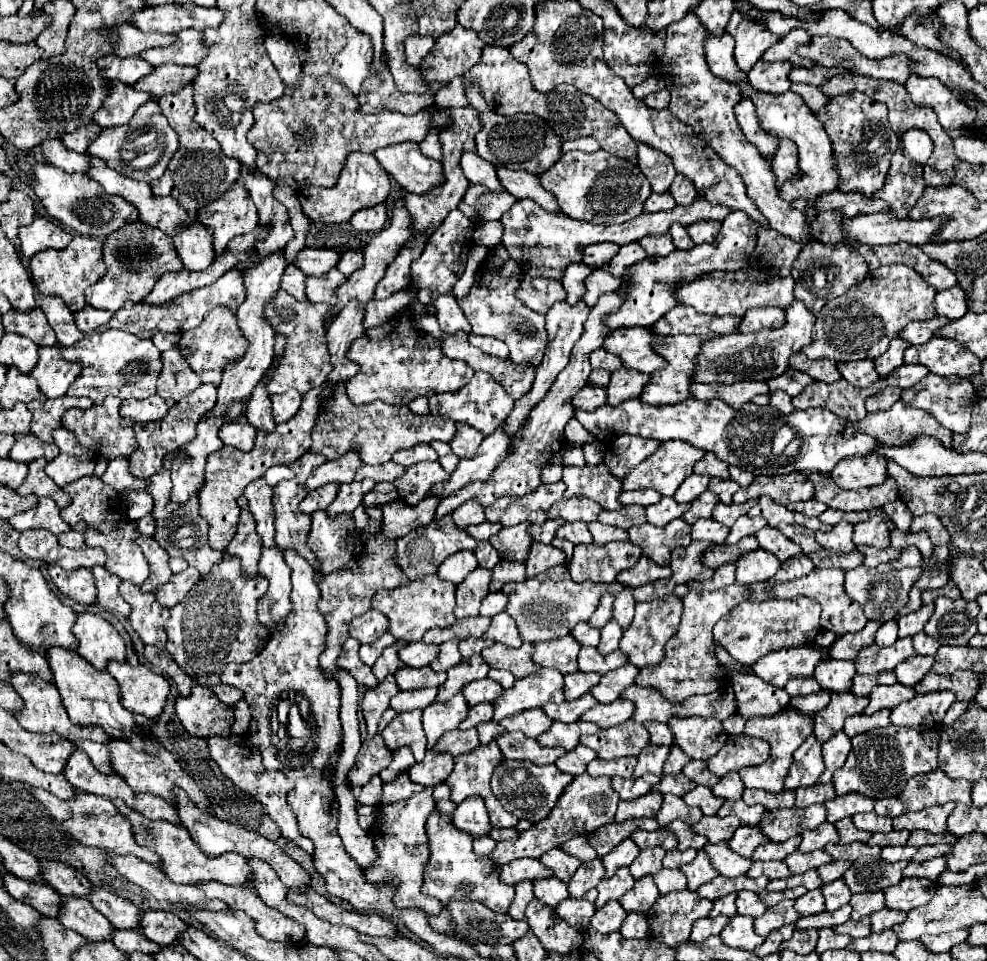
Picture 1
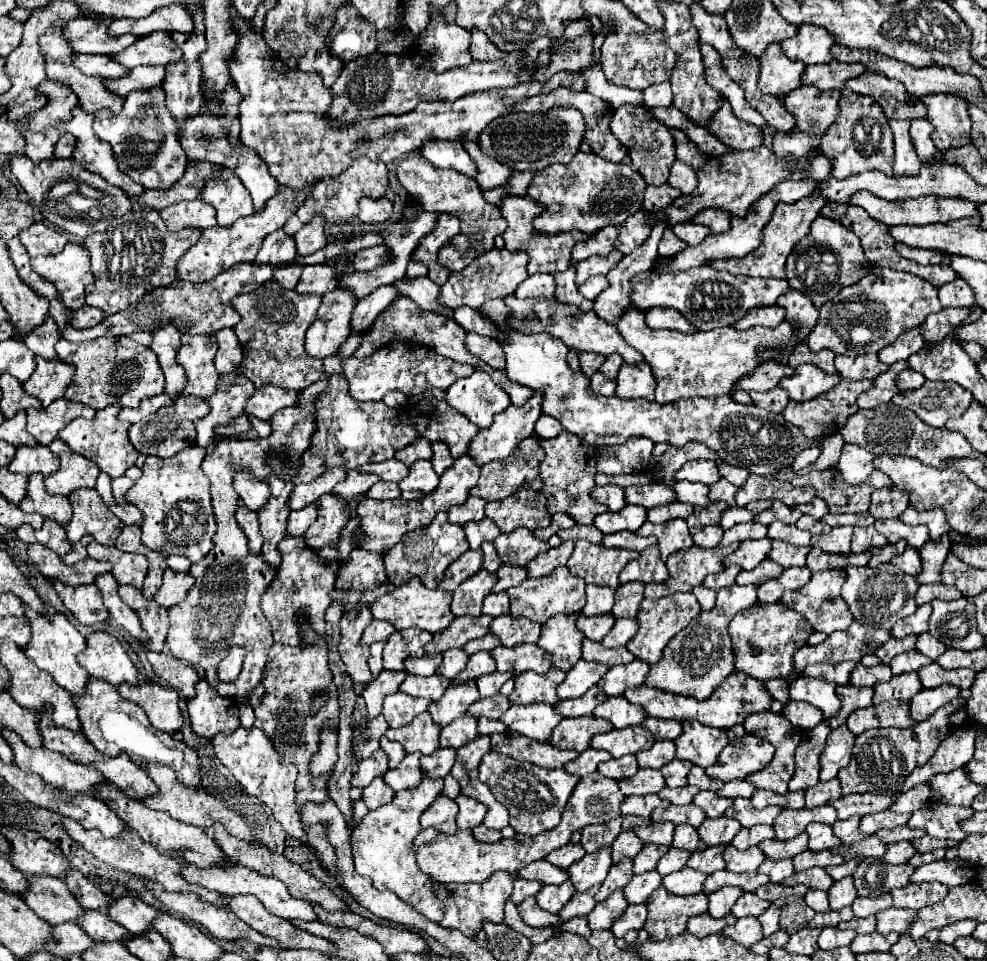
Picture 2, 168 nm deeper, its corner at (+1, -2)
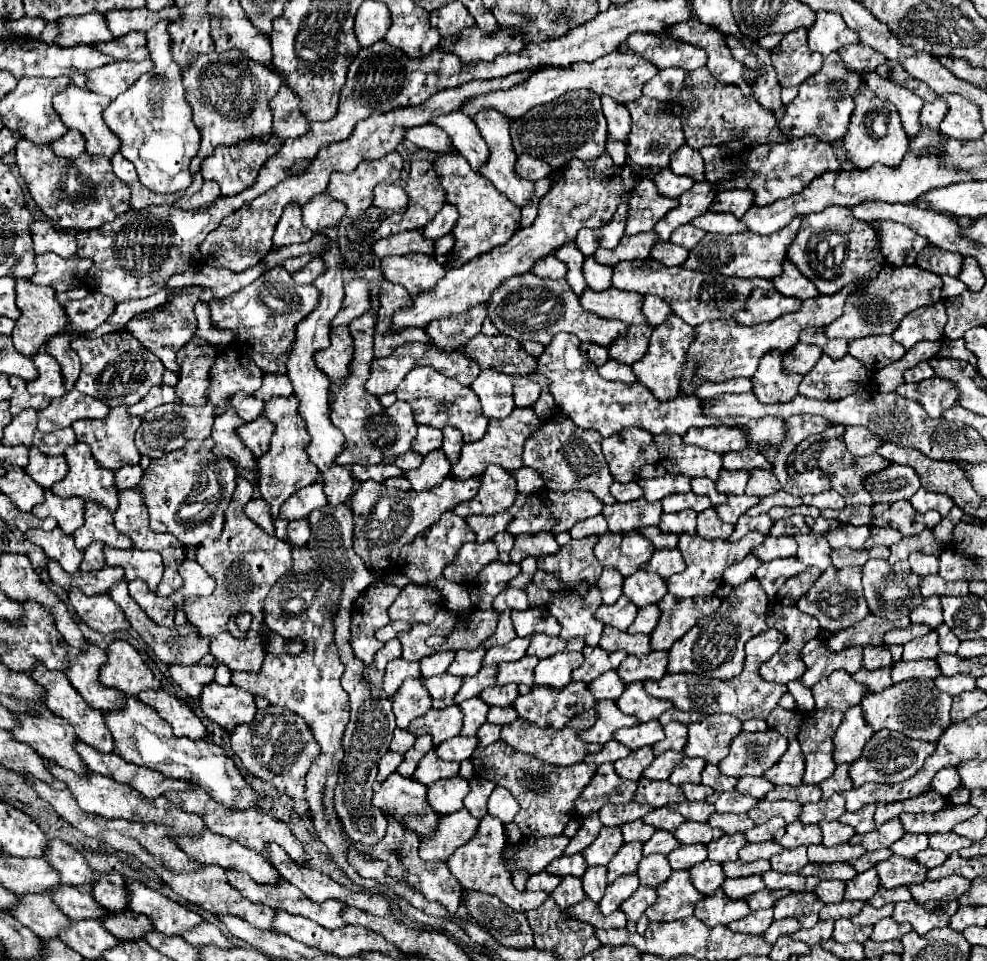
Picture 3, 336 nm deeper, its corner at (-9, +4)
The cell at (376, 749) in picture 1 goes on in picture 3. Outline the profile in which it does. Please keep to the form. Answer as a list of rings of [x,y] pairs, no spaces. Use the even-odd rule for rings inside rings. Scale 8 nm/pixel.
[[[387,751],[387,753],[381,757],[381,761],[379,761],[377,781],[379,781],[379,783],[381,783],[381,781],[385,781],[385,777],[387,777],[389,773],[393,773],[393,771],[401,765],[401,761],[403,761],[403,755],[393,753],[393,751]]]

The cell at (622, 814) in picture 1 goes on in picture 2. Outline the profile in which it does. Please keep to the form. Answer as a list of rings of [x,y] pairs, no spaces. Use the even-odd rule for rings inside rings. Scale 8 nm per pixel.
[[[643,795],[643,797],[625,797],[621,805],[623,815],[639,815],[639,817],[651,817],[651,811],[655,807],[663,805],[663,801],[657,795]]]

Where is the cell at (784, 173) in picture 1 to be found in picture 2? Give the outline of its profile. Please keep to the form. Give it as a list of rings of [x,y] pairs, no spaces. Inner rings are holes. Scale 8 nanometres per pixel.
[[[801,85],[799,89],[791,91],[791,95],[785,97],[785,107],[791,115],[795,115],[795,131],[775,131],[773,135],[773,153],[783,159],[787,155],[805,157],[813,149],[819,149],[821,137],[829,129],[831,123],[839,117],[839,95],[841,91],[819,91],[811,85]]]

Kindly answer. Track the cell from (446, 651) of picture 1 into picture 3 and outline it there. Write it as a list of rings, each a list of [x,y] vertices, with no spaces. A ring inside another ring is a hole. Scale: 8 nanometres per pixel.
[[[477,647],[473,651],[461,649],[455,653],[455,661],[449,665],[447,673],[451,675],[459,675],[459,677],[467,677],[473,675],[481,669],[481,657],[485,655],[485,647]]]

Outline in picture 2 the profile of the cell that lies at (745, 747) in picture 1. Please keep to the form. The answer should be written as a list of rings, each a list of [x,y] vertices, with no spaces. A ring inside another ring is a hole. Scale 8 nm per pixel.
[[[745,735],[741,739],[731,741],[719,755],[717,763],[707,769],[711,779],[733,781],[745,779],[747,775],[761,771],[773,759],[775,747],[757,735]]]

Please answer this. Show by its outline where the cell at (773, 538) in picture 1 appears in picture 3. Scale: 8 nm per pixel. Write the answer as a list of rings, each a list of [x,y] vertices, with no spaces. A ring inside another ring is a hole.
[[[809,533],[809,535],[797,535],[795,537],[799,549],[797,549],[797,559],[805,565],[815,565],[819,569],[827,569],[831,565],[829,561],[829,553],[831,553],[831,547],[829,543],[825,541],[823,535],[817,535],[817,533]]]

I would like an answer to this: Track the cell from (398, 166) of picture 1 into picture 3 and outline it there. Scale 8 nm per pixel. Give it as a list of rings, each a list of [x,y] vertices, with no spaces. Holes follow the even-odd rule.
[[[443,155],[435,159],[433,169],[441,181],[441,189],[445,191],[445,203],[451,203],[459,209],[459,217],[465,221],[465,227],[453,227],[455,245],[447,253],[445,267],[455,269],[465,265],[477,255],[483,255],[503,243],[507,243],[513,233],[517,231],[521,209],[517,209],[503,193],[499,193],[491,181],[487,181],[483,175],[473,173],[465,157],[461,155]]]

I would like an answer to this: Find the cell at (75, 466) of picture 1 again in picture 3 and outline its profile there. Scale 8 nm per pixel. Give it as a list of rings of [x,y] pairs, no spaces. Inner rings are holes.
[[[75,443],[67,449],[65,459],[69,463],[69,471],[65,479],[51,487],[51,491],[59,497],[79,495],[83,499],[93,499],[105,503],[111,511],[117,509],[117,489],[113,481],[113,471],[101,469],[93,455],[89,453],[89,445]]]

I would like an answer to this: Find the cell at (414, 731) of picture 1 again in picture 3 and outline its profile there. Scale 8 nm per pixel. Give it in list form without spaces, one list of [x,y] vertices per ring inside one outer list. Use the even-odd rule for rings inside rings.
[[[457,705],[445,709],[431,709],[425,717],[417,717],[417,721],[409,725],[409,733],[413,733],[415,737],[431,735],[433,743],[441,745],[453,735],[459,735],[461,721],[463,721],[463,713]]]

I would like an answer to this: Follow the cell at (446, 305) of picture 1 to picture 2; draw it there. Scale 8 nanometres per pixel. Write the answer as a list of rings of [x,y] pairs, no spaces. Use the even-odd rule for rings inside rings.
[[[415,277],[415,279],[397,279],[395,289],[405,295],[411,297],[419,307],[427,309],[427,311],[441,311],[441,307],[437,305],[437,295],[439,295],[439,285],[431,283],[431,279],[427,277]]]

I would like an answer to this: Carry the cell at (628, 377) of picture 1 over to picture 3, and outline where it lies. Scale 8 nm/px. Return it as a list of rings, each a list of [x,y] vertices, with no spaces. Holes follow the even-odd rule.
[[[677,315],[669,317],[669,321],[665,321],[665,325],[659,325],[653,329],[645,357],[631,365],[631,369],[637,377],[637,383],[645,385],[659,401],[669,401],[679,395],[679,373],[681,373],[681,365],[685,363],[685,353],[693,341],[693,333],[695,333],[695,329],[691,325],[687,325],[685,321],[681,321],[681,317],[677,317]]]

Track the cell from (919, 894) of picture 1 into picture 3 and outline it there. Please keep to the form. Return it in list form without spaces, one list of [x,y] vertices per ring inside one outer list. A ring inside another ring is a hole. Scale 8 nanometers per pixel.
[[[941,877],[935,881],[923,881],[919,885],[909,885],[909,891],[917,903],[925,901],[955,901],[961,893],[969,889],[971,881],[965,877]]]

